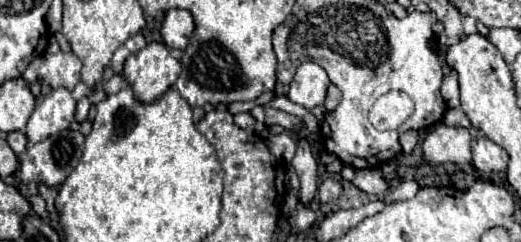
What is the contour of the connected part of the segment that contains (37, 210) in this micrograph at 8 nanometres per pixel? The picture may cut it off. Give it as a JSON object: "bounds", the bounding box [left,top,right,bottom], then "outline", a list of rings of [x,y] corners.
{"bounds":[27,195,49,218],"outline":[[[40,195],[30,196],[27,199],[29,200],[32,206],[31,214],[36,214],[37,216],[42,218],[47,218],[49,216],[49,213],[46,209],[46,203],[42,199],[42,197],[40,197]]]}

